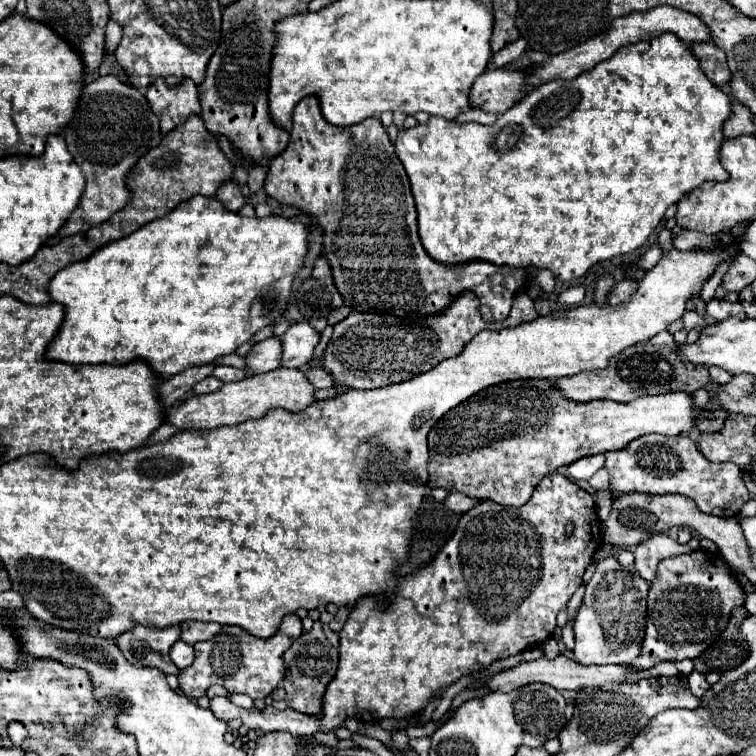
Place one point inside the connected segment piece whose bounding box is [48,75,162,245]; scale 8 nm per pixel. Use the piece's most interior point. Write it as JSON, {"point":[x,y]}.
{"point":[113,126]}

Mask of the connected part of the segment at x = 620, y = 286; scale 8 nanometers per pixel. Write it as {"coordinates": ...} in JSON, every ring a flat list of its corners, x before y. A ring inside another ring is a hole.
{"coordinates":[[620,281,607,297,608,304,615,306,626,301,636,291,636,285,638,285,636,281]]}

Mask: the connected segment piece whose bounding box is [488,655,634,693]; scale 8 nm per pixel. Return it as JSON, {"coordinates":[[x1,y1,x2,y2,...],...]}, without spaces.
{"coordinates":[[556,657,556,659,538,659,538,661,530,661,530,663,520,663,516,665,514,669,508,669,508,671,502,671,498,675,494,675,488,683,488,687,492,691,514,691,514,689,520,689,524,685,530,685,530,683,544,683,544,685,550,685,558,691,562,689,584,689,584,687,602,687,604,683,624,683,624,677,628,673,634,673,634,669,628,669,628,667,620,667,620,665,580,665,568,657]]}

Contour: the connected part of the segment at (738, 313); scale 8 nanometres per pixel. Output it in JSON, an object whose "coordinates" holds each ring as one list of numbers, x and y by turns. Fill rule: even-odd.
{"coordinates":[[712,299,708,305,706,305,706,311,710,317,714,319,728,319,728,317,738,317,738,319,744,319,746,313,744,313,744,307,740,303,728,303,726,299]]}

